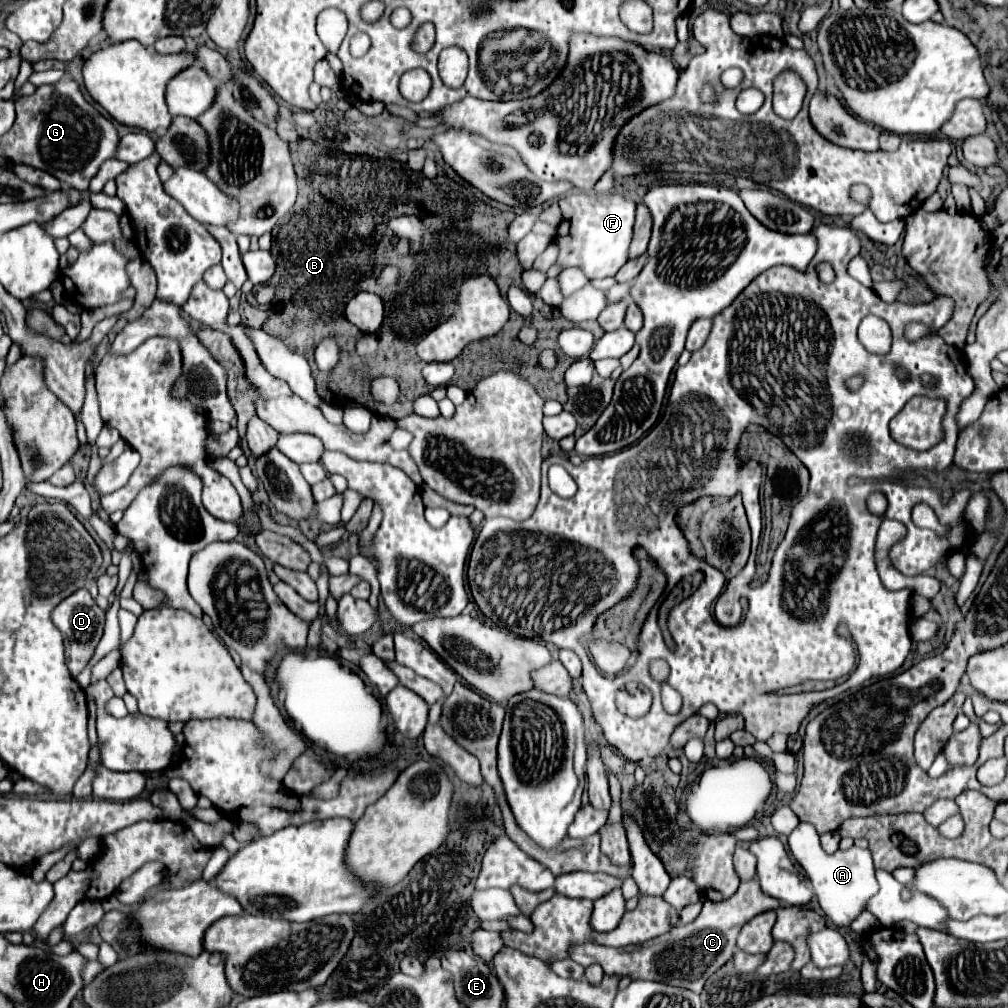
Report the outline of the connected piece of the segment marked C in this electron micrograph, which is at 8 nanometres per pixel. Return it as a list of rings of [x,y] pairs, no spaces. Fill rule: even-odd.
[[[757,877],[743,881],[739,889],[721,903],[703,903],[703,909],[699,917],[689,923],[689,925],[679,925],[673,927],[669,933],[659,935],[655,939],[649,939],[641,945],[627,945],[627,947],[603,947],[597,943],[583,943],[583,945],[571,945],[569,947],[569,957],[575,963],[581,963],[589,967],[591,963],[599,963],[605,973],[609,975],[631,975],[633,979],[651,979],[651,981],[661,981],[667,985],[691,989],[695,993],[701,993],[705,981],[719,969],[723,967],[735,953],[735,939],[741,927],[751,921],[753,917],[765,913],[765,911],[775,911],[783,903],[765,895],[759,887]]]

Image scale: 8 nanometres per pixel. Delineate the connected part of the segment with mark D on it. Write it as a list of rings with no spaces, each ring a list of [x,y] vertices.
[[[87,589],[75,591],[73,595],[69,595],[67,599],[63,599],[51,613],[51,619],[55,623],[55,627],[61,631],[63,641],[65,641],[65,661],[67,661],[67,669],[71,673],[71,677],[77,677],[87,663],[91,661],[95,647],[101,641],[103,635],[103,623],[105,623],[105,611],[99,609],[99,605],[95,603],[95,599],[89,595]]]

